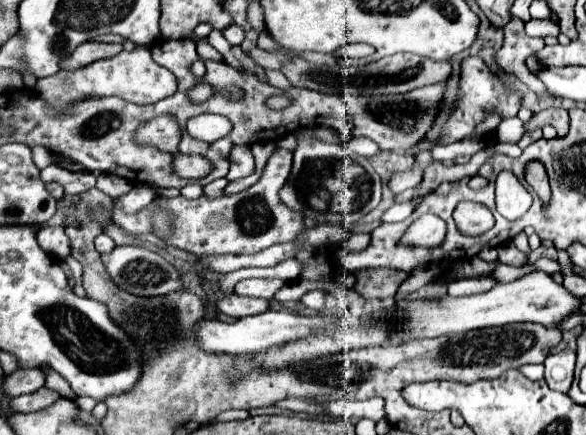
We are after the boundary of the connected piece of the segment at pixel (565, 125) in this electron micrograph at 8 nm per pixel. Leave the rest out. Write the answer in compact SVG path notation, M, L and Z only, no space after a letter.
M549 107L537 115L531 117L529 123L525 123L525 129L535 129L535 127L543 127L543 125L553 125L557 129L557 135L563 137L569 129L569 113L565 109L559 107Z

